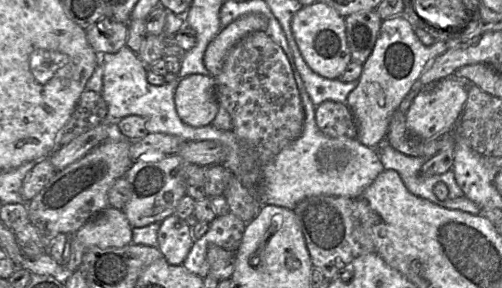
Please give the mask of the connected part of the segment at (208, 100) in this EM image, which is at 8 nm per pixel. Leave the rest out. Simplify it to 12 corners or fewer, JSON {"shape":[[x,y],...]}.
{"shape":[[214,77],[180,80],[174,101],[192,127],[210,125],[220,105]]}

